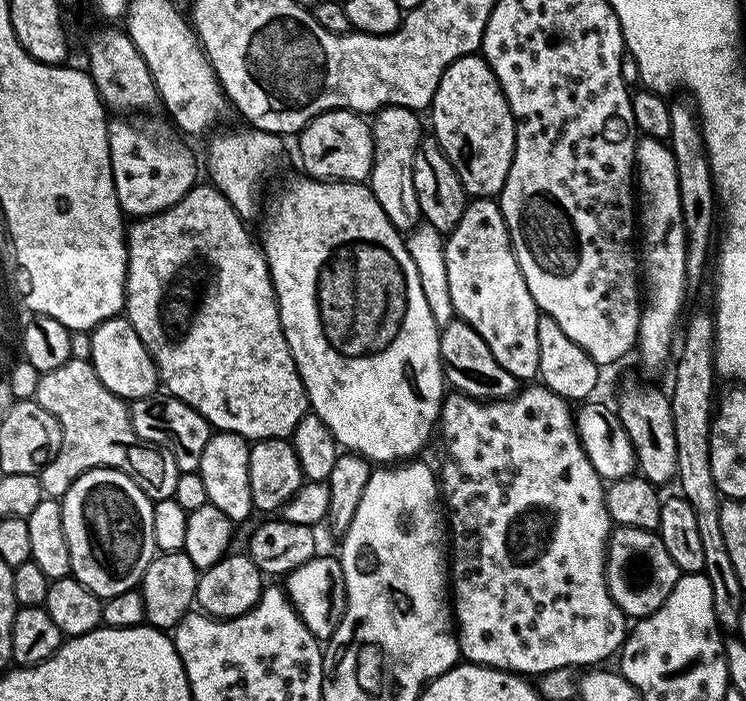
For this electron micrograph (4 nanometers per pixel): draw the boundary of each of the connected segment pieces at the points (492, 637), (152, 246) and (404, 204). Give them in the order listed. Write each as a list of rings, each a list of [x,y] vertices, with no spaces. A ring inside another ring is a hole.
[[[532,382],[521,387],[515,396],[509,396],[506,400],[474,400],[470,396],[464,396],[455,390],[449,391],[444,397],[444,403],[440,406],[439,427],[444,428],[444,465],[438,468],[438,483],[442,493],[443,503],[446,505],[446,524],[450,529],[450,592],[454,597],[454,624],[458,629],[461,657],[469,664],[484,664],[487,668],[500,668],[504,672],[523,674],[528,678],[535,678],[541,672],[558,670],[559,668],[570,668],[573,670],[584,670],[589,666],[600,666],[607,656],[615,657],[619,653],[626,639],[626,617],[624,612],[614,602],[614,598],[608,592],[608,574],[606,565],[608,562],[608,538],[612,535],[614,527],[612,515],[608,512],[608,497],[606,495],[605,481],[601,480],[598,470],[590,464],[586,454],[580,445],[580,436],[576,433],[576,422],[574,419],[574,408],[569,401],[562,399],[554,390],[544,387],[543,383]]]
[[[211,186],[191,188],[174,206],[153,216],[133,219],[126,228],[128,277],[124,287],[124,312],[128,321],[134,326],[138,338],[142,338],[142,346],[146,346],[150,358],[156,363],[156,368],[160,372],[160,384],[168,387],[165,388],[167,395],[177,396],[182,402],[186,402],[186,406],[198,410],[198,414],[202,414],[202,418],[206,418],[206,422],[211,424],[213,429],[233,432],[249,442],[255,442],[291,437],[292,431],[309,411],[310,405],[308,396],[304,392],[304,383],[298,374],[298,366],[290,354],[290,346],[284,337],[280,311],[276,305],[276,291],[272,285],[263,247],[254,239],[253,233],[252,236],[248,233],[248,228],[249,225],[236,213],[234,206],[230,206],[230,202],[226,202],[222,193]],[[184,300],[200,300],[200,305],[193,310],[185,328]]]
[[[402,106],[382,108],[375,113],[371,121],[372,141],[374,142],[374,158],[372,159],[372,175],[370,187],[378,206],[390,218],[390,222],[402,234],[407,234],[413,228],[419,228],[422,223],[418,194],[414,194],[414,154],[422,143],[420,136],[420,120],[415,111]]]

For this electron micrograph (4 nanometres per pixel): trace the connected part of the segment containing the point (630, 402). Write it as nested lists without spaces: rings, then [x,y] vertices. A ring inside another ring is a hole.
[[[628,384],[620,392],[618,415],[626,434],[630,434],[639,475],[657,486],[663,486],[667,480],[671,481],[675,477],[678,462],[671,399],[648,384]]]

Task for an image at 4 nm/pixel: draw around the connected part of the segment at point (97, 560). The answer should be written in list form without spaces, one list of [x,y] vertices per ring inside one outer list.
[[[95,468],[78,477],[62,497],[62,526],[66,530],[66,546],[70,546],[72,575],[94,595],[107,598],[136,588],[146,566],[157,556],[154,542],[153,501],[129,476],[113,468]]]

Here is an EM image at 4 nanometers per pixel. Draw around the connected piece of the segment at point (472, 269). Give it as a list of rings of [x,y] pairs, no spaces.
[[[476,198],[465,203],[464,213],[458,226],[447,233],[444,241],[444,257],[446,258],[446,282],[450,282],[450,302],[453,313],[470,326],[474,326],[478,334],[482,334],[482,342],[490,346],[490,354],[494,354],[494,358],[502,362],[502,366],[510,370],[510,374],[514,374],[517,381],[535,381],[540,370],[538,322],[542,313],[526,286],[526,278],[518,266],[512,249],[512,239],[508,233],[504,215],[495,199]]]

